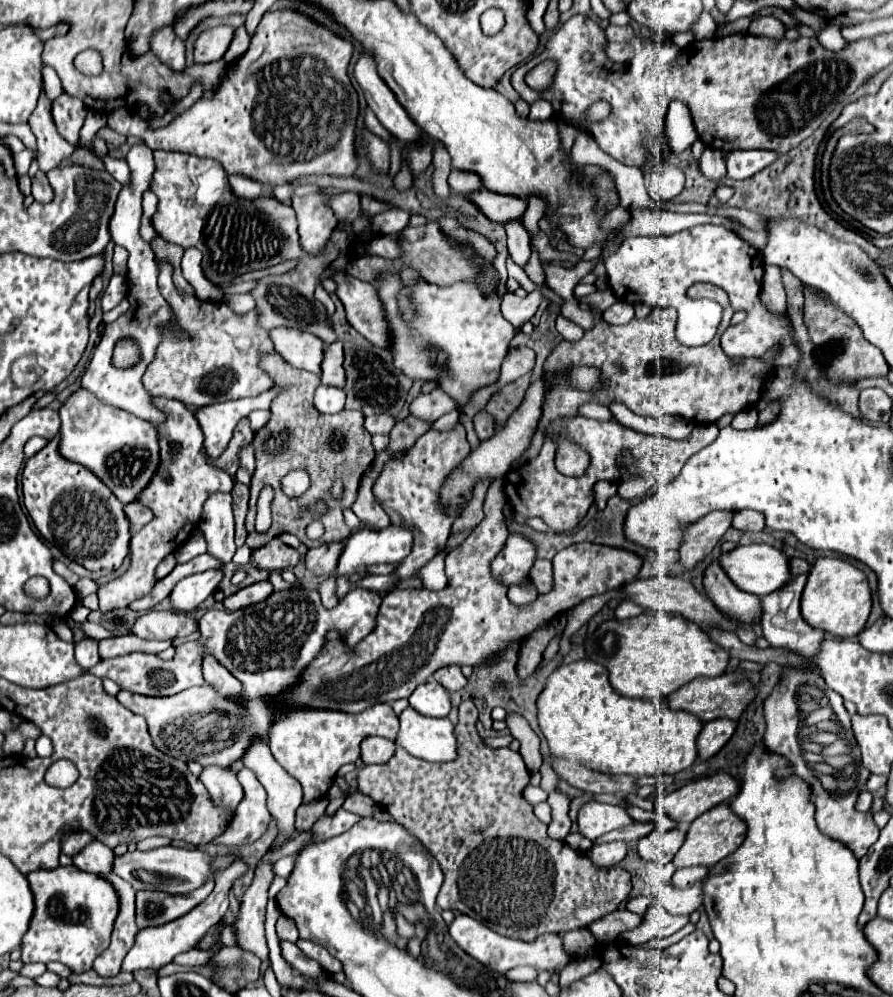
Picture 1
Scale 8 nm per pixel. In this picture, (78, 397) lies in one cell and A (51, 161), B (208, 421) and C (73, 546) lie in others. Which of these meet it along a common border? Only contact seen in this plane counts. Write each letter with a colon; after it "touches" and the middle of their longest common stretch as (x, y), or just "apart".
A: apart
B: apart
C: touches (89, 471)

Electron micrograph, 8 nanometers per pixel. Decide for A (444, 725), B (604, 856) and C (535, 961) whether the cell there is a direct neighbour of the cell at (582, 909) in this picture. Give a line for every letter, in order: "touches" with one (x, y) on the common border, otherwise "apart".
A: touches (433, 761)
B: touches (598, 865)
C: touches (504, 935)

